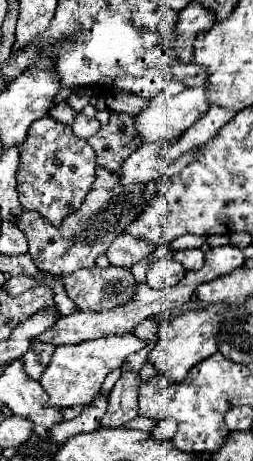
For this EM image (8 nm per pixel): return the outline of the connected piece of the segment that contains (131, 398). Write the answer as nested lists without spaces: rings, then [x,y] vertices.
[[[126,361],[122,365],[122,377],[116,381],[114,389],[110,391],[108,399],[108,411],[102,417],[102,427],[120,427],[134,417],[138,417],[138,389],[140,379],[138,371],[132,371],[126,367]]]

